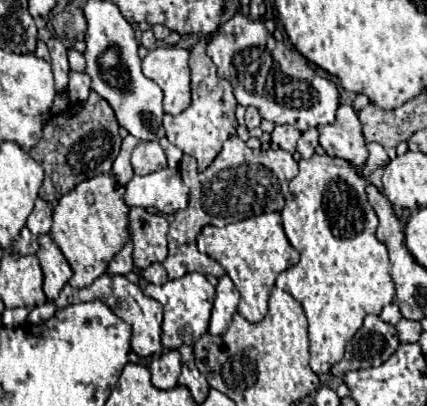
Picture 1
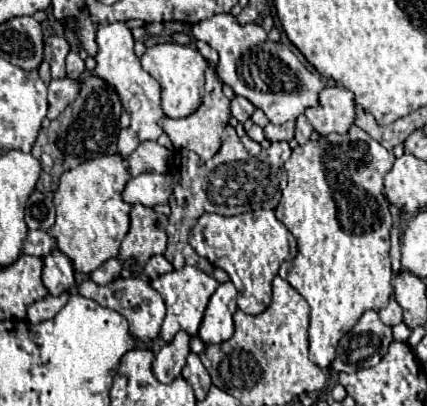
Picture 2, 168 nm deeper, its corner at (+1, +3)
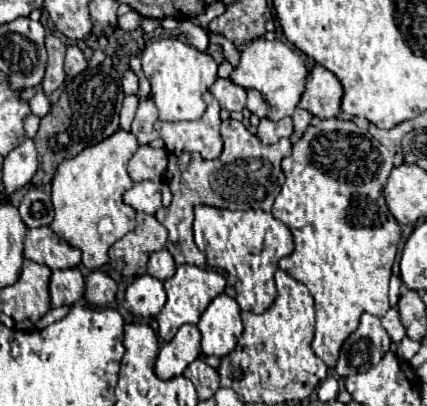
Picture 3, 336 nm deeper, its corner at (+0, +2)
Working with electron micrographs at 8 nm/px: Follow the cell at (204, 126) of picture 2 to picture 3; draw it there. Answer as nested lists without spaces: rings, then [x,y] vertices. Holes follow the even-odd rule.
[[[205,92],[205,114],[195,122],[161,122],[159,136],[169,152],[199,152],[205,160],[215,160],[223,150],[223,140],[219,134],[219,102]]]

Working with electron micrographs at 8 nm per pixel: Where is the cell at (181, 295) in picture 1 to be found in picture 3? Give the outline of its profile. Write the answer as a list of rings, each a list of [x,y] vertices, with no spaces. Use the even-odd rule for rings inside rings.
[[[185,264],[185,266],[179,266],[175,276],[165,282],[165,290],[167,290],[167,302],[157,316],[157,334],[162,340],[169,342],[183,324],[199,322],[199,318],[205,312],[205,308],[209,306],[209,302],[225,290],[225,278],[221,274],[217,274],[215,270],[205,270],[199,266]]]

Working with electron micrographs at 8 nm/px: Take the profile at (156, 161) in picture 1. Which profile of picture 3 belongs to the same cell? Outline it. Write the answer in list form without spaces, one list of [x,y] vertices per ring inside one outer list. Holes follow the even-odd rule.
[[[139,146],[135,156],[129,160],[129,176],[133,182],[161,182],[167,170],[167,150],[155,150],[151,146]]]

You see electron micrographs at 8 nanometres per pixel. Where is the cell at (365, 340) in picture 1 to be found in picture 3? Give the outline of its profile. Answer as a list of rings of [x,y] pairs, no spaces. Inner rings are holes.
[[[363,314],[359,320],[359,328],[345,340],[339,362],[337,374],[339,376],[355,376],[359,372],[367,372],[389,350],[389,336],[381,326],[381,320],[373,314]]]

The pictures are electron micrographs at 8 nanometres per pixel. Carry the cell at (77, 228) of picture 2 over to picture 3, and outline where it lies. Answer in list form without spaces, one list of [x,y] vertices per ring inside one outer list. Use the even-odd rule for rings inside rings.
[[[119,128],[115,134],[107,136],[95,146],[83,148],[77,156],[67,158],[59,164],[55,176],[53,176],[53,208],[55,218],[51,222],[51,230],[65,238],[71,246],[79,248],[83,252],[83,264],[89,270],[103,268],[109,256],[105,252],[127,232],[135,228],[135,210],[123,202],[123,192],[133,186],[131,176],[127,174],[127,164],[135,150],[139,148],[139,142],[133,132],[127,132]],[[109,216],[111,218],[111,232],[101,234],[99,232],[99,220]]]

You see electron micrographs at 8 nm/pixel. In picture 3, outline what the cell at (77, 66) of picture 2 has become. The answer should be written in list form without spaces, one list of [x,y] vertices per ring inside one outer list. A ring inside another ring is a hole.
[[[67,46],[67,54],[65,54],[65,74],[69,78],[73,78],[79,72],[83,72],[85,68],[87,68],[87,58],[83,56],[83,52],[77,46]]]

